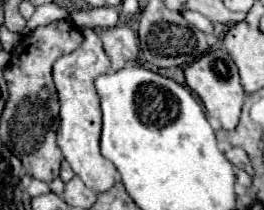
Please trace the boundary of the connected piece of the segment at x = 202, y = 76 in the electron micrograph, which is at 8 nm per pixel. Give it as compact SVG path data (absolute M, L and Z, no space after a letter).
M213 49L205 57L195 61L193 65L189 65L185 69L185 81L187 81L189 89L195 91L197 97L203 101L209 117L219 119L221 127L227 129L227 131L237 127L239 115L241 115L241 107L243 107L243 99L245 99L245 91L243 91L243 87L239 83L237 65L231 63L231 57L229 57L227 51Z

